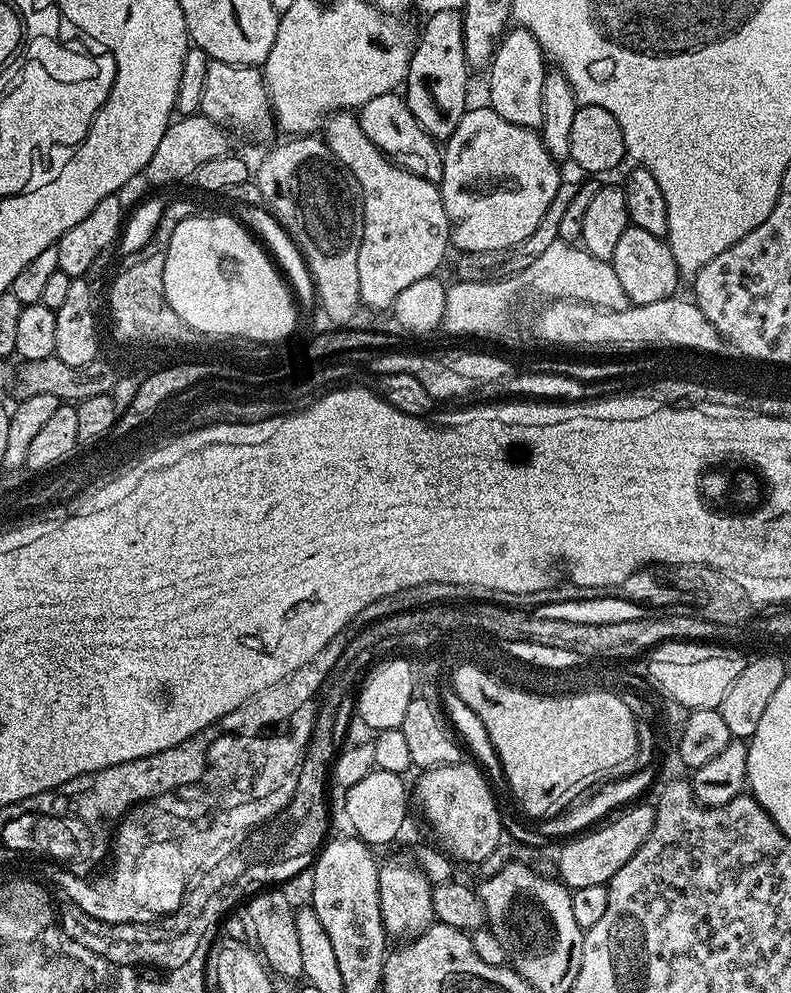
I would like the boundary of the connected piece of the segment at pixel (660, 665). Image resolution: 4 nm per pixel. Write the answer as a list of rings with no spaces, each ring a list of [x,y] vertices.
[[[667,640],[649,651],[646,659],[644,672],[649,682],[684,710],[719,708],[722,698],[726,698],[726,690],[734,686],[734,678],[742,674],[746,663],[746,656],[732,648],[723,648],[720,642],[698,640]]]

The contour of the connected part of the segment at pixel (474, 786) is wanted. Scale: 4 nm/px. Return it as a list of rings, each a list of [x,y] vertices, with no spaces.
[[[467,762],[426,768],[419,775],[416,788],[414,784],[414,800],[420,803],[433,834],[441,840],[443,851],[457,861],[465,860],[470,866],[489,857],[502,842],[502,836],[500,808],[492,797],[487,778]]]

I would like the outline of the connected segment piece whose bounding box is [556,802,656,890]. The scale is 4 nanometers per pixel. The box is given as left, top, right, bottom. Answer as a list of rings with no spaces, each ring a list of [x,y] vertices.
[[[633,803],[625,807],[615,818],[583,834],[574,835],[567,842],[560,844],[562,846],[560,857],[556,860],[556,868],[560,871],[558,876],[565,888],[575,890],[582,886],[607,885],[608,881],[614,878],[614,874],[618,874],[618,870],[622,870],[622,866],[626,866],[630,858],[634,858],[638,846],[646,842],[656,817],[655,807],[651,803],[642,803]]]

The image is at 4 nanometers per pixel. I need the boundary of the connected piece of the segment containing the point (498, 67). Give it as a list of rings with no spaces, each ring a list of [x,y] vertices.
[[[519,26],[505,31],[500,37],[499,48],[492,55],[492,63],[486,69],[487,107],[493,108],[498,118],[506,118],[506,122],[514,122],[514,126],[539,130],[542,126],[542,82],[545,71],[546,57],[538,38],[534,38],[534,34],[530,34],[528,28]]]

